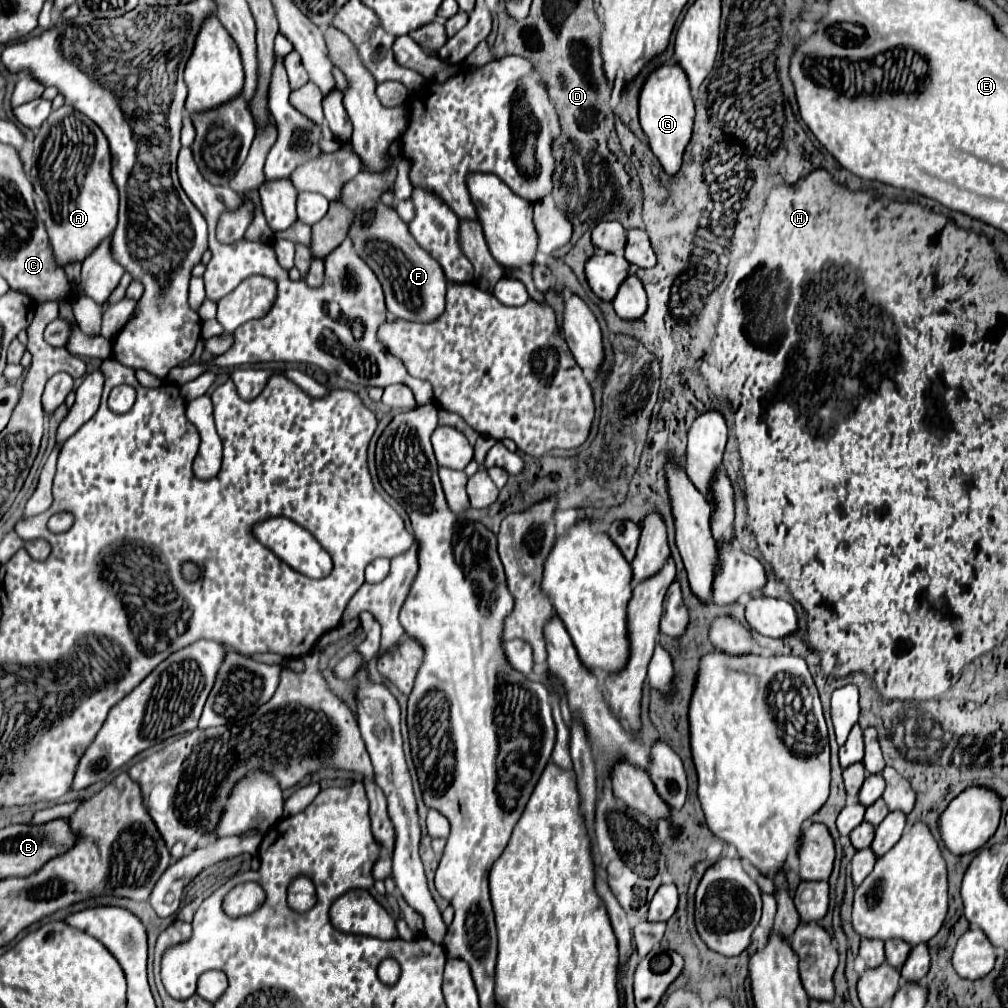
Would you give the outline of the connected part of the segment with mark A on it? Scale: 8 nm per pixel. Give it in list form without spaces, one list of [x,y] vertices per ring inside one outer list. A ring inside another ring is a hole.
[[[62,106],[54,110],[50,118],[46,118],[46,122],[38,128],[34,138],[30,180],[34,184],[36,194],[42,198],[46,212],[50,214],[50,218],[46,220],[46,228],[60,266],[66,266],[74,260],[84,260],[90,250],[94,250],[104,238],[114,232],[114,226],[118,222],[118,188],[112,180],[110,146],[104,132],[82,112],[70,106]]]

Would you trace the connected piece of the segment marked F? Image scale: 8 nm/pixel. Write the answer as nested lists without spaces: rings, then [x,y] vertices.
[[[376,202],[370,210],[374,212],[372,216],[368,216],[366,206],[354,212],[354,222],[348,234],[356,254],[376,272],[384,288],[388,312],[408,322],[434,322],[446,308],[446,276],[442,266],[414,240],[408,222],[404,222],[394,208]]]

